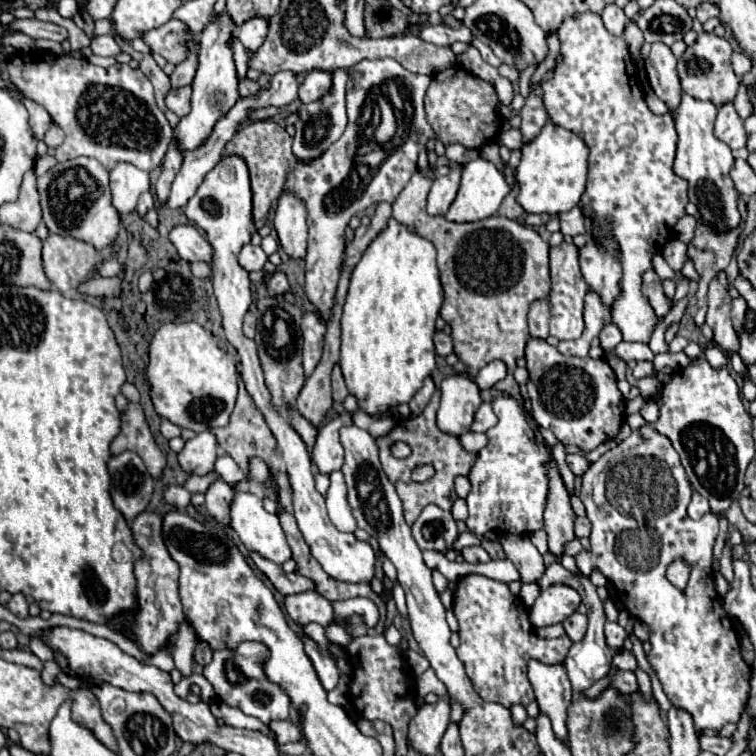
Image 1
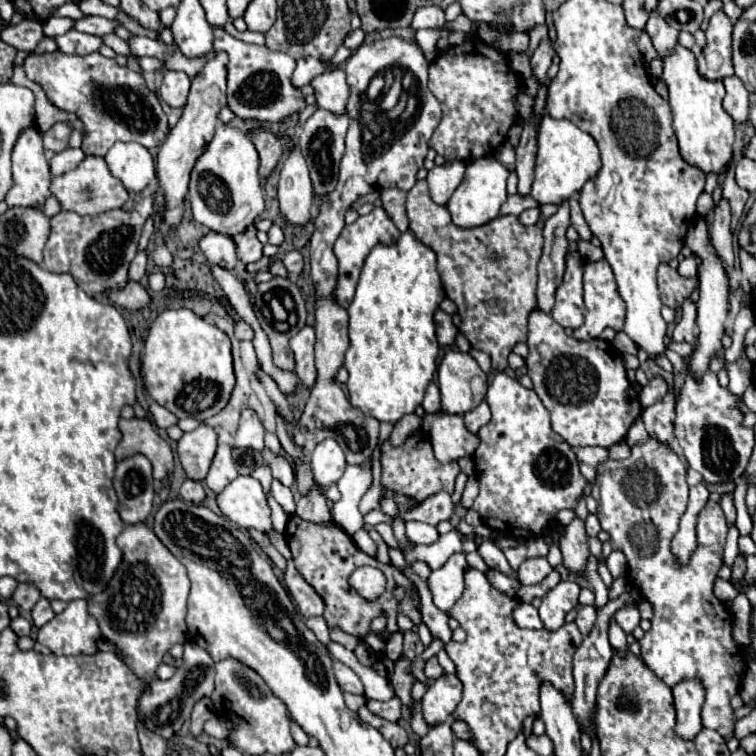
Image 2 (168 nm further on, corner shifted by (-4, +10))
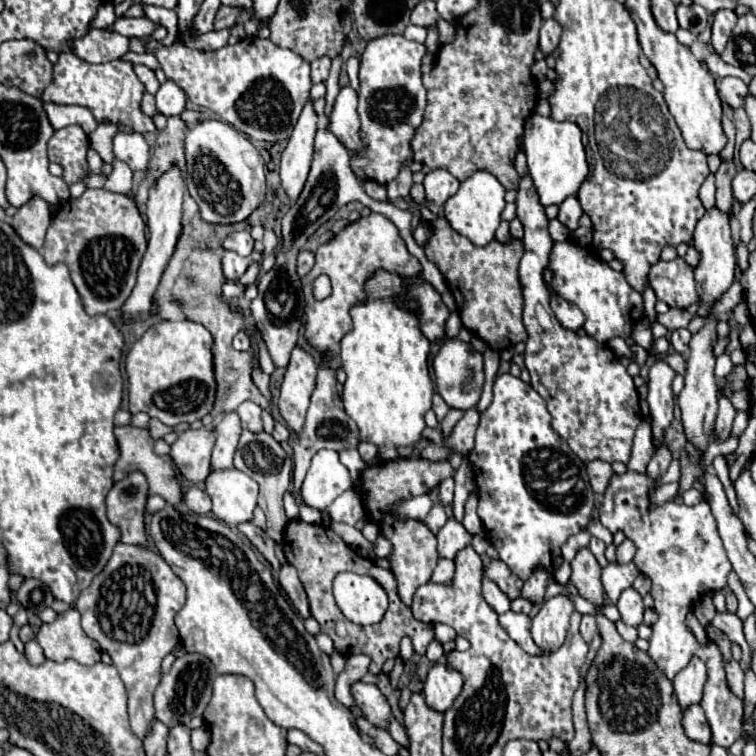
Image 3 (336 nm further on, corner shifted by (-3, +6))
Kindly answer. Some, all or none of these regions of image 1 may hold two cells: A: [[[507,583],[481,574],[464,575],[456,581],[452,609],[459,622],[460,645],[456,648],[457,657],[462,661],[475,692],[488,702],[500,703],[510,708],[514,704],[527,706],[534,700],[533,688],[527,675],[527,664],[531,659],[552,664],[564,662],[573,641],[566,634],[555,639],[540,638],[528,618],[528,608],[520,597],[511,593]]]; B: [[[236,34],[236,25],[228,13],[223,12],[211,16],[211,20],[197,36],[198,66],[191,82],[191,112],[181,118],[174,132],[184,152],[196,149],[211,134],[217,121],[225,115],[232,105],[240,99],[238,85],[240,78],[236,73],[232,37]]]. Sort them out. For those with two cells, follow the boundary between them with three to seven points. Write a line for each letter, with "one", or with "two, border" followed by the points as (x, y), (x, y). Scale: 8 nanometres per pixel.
A: one
B: one

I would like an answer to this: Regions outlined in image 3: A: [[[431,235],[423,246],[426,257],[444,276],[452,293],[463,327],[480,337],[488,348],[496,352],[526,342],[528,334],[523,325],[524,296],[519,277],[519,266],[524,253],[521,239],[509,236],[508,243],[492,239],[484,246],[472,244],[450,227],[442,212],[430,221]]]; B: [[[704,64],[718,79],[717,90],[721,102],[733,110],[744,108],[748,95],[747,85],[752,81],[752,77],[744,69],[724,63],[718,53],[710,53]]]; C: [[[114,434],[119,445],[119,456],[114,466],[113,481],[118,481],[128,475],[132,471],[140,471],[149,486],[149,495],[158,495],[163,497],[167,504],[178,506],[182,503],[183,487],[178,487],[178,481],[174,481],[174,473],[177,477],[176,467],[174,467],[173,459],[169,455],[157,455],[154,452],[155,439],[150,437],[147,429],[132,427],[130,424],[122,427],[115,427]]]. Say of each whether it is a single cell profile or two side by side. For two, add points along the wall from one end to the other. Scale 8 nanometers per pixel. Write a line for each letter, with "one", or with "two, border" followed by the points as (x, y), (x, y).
A: one
B: two, border (718, 79), (727, 75), (736, 75), (747, 84)
C: one

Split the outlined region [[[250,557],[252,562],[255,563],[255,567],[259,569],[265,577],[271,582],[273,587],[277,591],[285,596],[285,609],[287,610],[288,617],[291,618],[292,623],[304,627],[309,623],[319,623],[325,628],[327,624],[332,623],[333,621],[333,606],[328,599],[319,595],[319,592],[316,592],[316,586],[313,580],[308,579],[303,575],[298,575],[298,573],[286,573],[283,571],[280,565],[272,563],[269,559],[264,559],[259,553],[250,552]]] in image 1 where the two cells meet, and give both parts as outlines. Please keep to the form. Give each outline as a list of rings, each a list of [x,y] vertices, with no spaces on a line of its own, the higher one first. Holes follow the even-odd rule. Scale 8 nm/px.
[[[250,552],[252,562],[265,577],[271,582],[273,587],[283,595],[294,595],[304,593],[304,591],[316,591],[313,580],[308,579],[298,573],[286,573],[280,565],[272,563],[269,559],[264,559],[259,553]]]
[[[304,591],[284,597],[285,609],[292,623],[304,627],[309,623],[319,623],[325,628],[333,621],[333,606],[328,599],[316,591]]]

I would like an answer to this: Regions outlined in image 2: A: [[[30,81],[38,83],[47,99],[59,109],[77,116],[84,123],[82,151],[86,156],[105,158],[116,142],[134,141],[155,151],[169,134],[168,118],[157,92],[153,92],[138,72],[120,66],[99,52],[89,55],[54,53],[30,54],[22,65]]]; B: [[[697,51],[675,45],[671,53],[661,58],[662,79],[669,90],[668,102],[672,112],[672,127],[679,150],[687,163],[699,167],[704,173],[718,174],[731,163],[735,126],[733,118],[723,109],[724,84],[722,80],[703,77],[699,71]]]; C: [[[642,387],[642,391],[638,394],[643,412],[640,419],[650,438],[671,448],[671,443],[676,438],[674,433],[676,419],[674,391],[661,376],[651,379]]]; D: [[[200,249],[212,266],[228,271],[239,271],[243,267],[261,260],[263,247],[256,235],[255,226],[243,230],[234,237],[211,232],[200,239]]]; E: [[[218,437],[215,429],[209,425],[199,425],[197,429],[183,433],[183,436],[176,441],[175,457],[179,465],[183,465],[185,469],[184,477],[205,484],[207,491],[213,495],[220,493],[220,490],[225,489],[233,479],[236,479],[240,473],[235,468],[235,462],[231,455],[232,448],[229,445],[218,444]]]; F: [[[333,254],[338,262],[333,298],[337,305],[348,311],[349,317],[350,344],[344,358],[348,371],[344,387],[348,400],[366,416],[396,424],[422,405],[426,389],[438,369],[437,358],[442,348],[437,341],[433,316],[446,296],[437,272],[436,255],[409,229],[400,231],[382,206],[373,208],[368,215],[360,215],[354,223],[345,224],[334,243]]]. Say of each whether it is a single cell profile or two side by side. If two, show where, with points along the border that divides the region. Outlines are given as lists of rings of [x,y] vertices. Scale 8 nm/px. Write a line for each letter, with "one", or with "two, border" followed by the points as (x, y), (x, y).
A: one
B: one
C: two, border (670, 388), (660, 400), (642, 408)
D: two, border (233, 237), (236, 246), (236, 256), (241, 265)
E: two, border (218, 444), (210, 463), (203, 482)
F: two, border (401, 231), (393, 244), (378, 243), (364, 258), (352, 300), (346, 310)

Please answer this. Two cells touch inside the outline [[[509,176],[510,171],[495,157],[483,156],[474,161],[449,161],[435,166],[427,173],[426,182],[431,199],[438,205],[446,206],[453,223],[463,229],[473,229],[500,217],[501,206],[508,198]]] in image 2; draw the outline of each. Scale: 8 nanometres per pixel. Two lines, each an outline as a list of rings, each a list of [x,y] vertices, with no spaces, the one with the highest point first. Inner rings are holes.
[[[483,156],[466,162],[463,180],[446,204],[453,223],[463,229],[473,229],[487,225],[493,219],[500,217],[501,206],[508,198],[507,181],[509,176],[510,171],[493,156]]]
[[[449,161],[433,167],[426,176],[431,199],[438,205],[446,206],[447,201],[463,180],[465,171],[466,162],[463,161]]]

